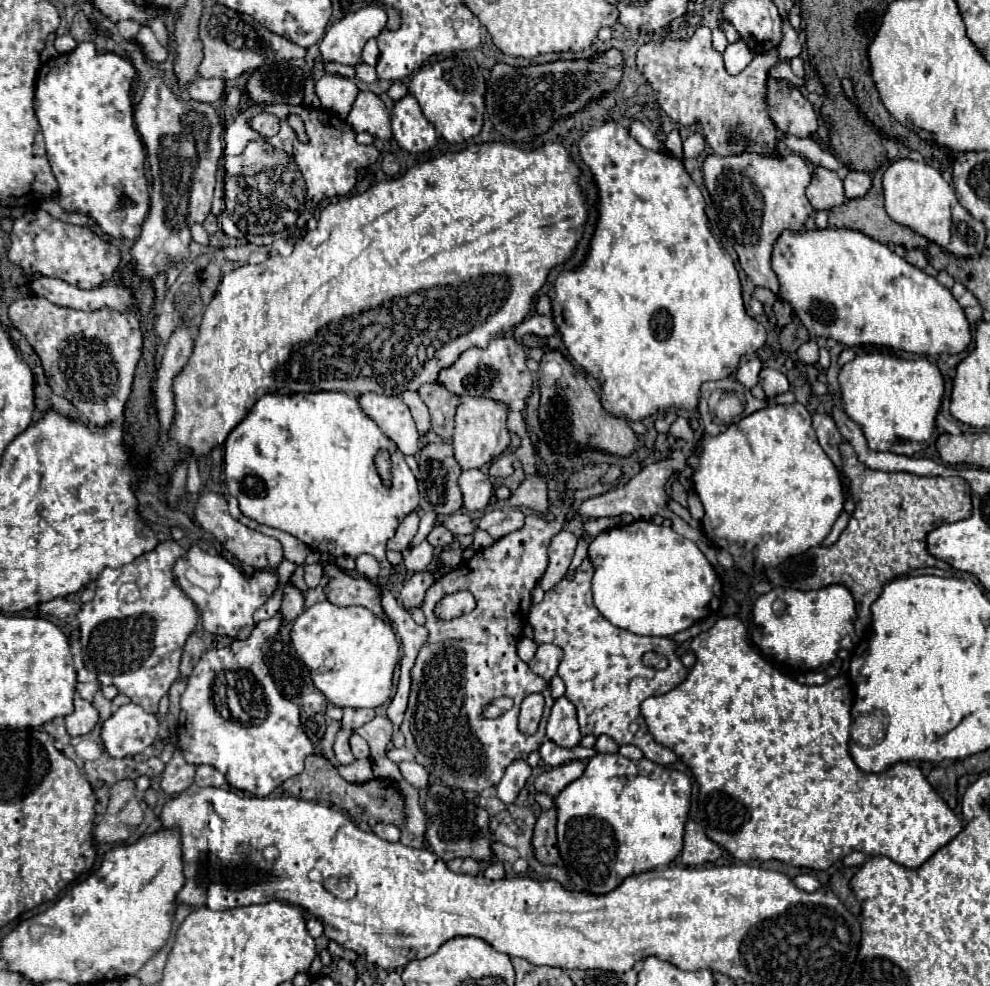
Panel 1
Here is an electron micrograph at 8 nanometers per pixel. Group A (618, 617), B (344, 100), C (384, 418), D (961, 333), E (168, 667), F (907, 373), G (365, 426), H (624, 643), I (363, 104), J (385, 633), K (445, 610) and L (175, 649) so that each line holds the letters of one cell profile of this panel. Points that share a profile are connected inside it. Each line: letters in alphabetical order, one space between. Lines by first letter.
A
B
C
D
E L
F
G
H
I
J
K

